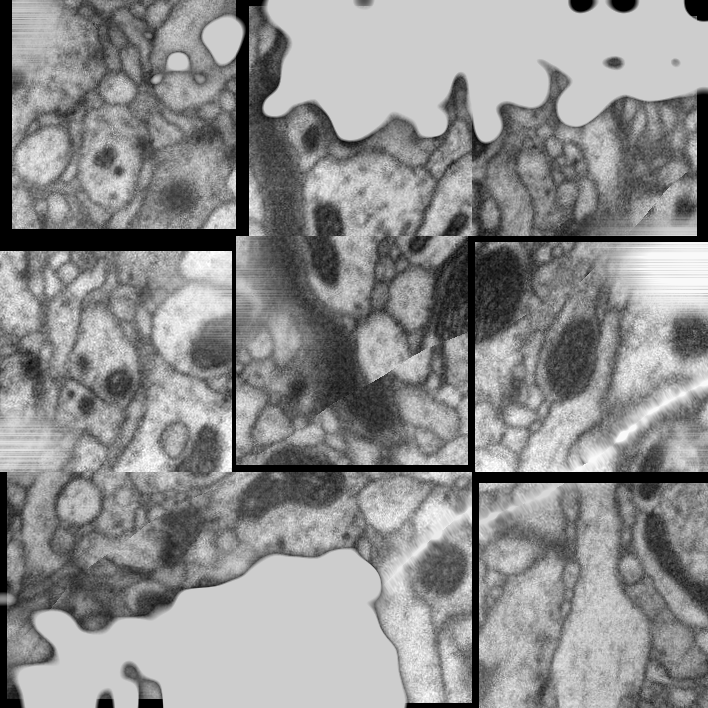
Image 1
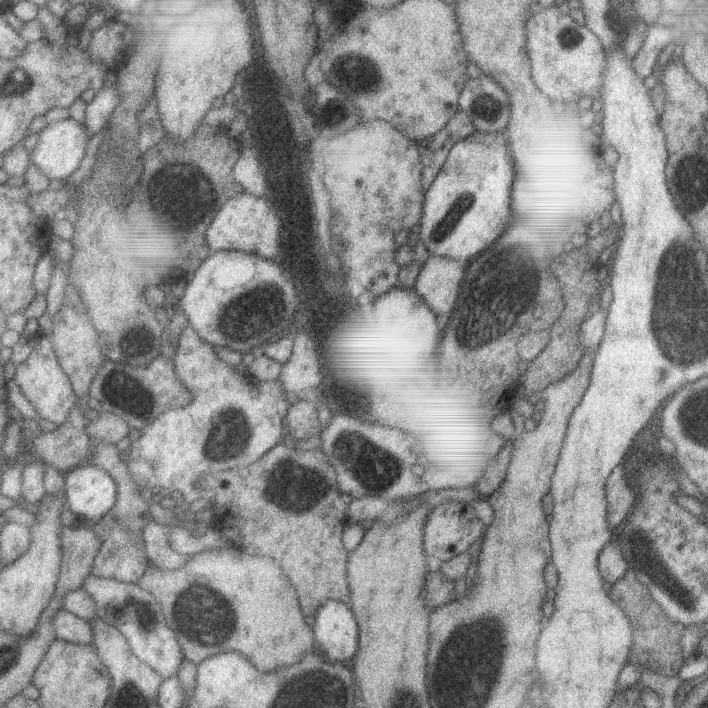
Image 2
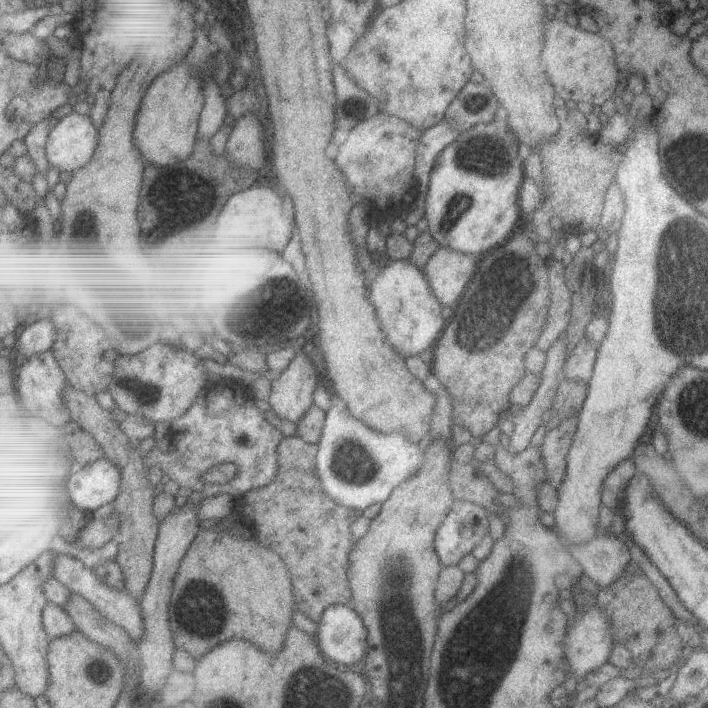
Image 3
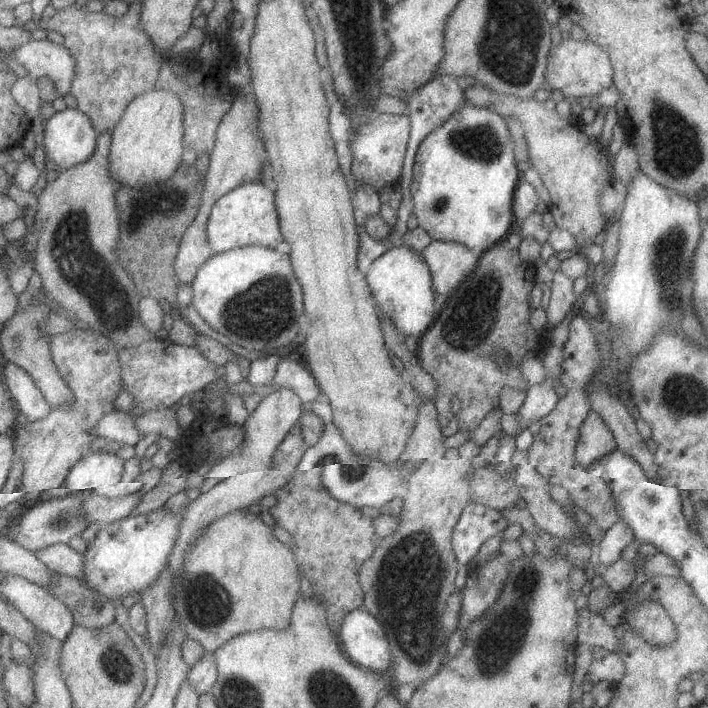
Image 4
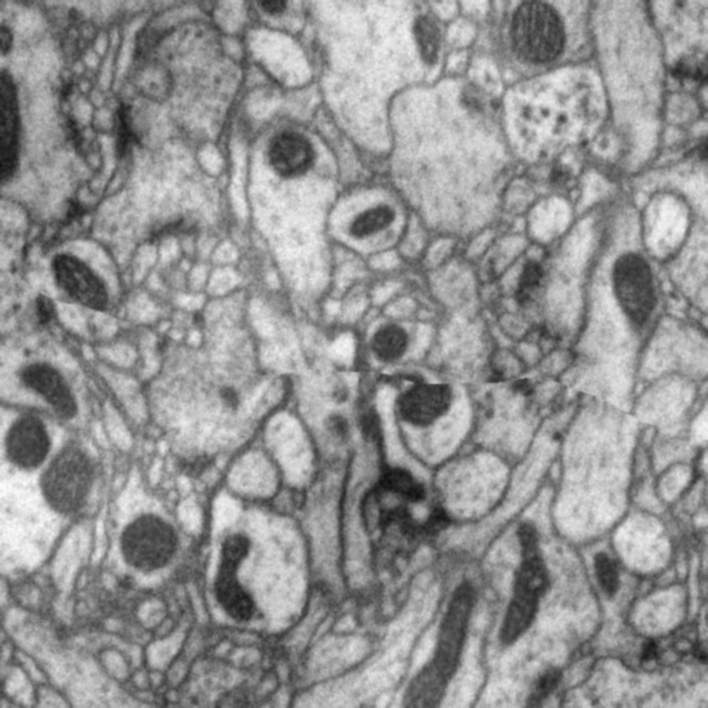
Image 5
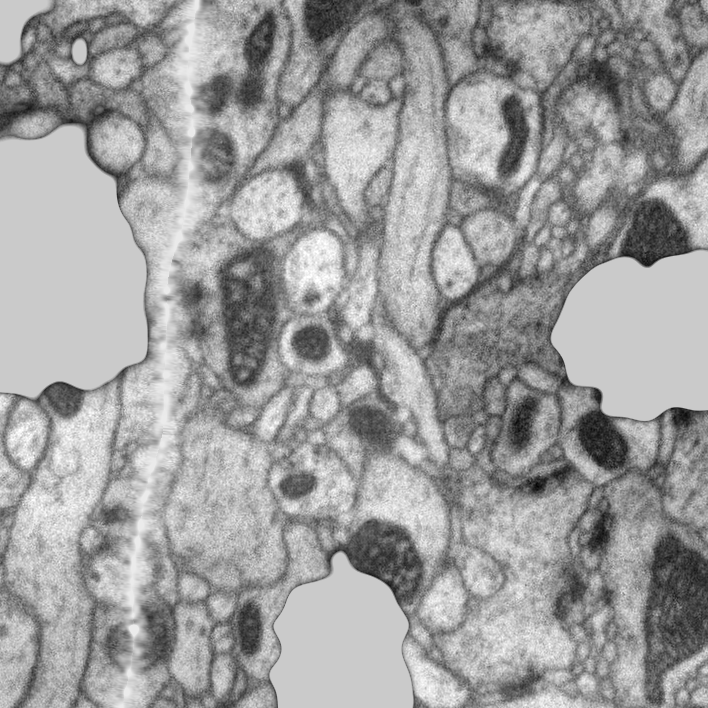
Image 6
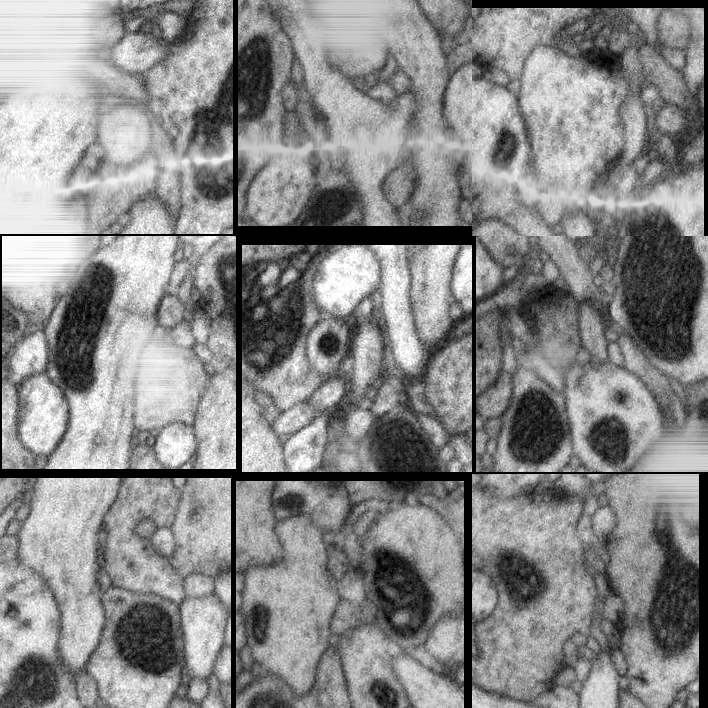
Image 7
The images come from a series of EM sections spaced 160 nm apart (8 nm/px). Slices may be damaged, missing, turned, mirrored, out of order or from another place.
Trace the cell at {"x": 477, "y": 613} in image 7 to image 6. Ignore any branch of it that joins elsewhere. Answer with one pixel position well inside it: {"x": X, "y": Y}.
{"x": 483, "y": 577}

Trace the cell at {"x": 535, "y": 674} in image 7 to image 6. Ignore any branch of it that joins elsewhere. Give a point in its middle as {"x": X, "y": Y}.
{"x": 505, "y": 642}

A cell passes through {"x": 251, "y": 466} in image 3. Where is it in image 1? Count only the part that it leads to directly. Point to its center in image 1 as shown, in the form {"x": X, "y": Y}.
{"x": 225, "y": 431}

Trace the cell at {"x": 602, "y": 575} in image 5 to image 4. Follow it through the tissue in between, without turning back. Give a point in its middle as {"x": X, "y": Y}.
{"x": 118, "y": 62}

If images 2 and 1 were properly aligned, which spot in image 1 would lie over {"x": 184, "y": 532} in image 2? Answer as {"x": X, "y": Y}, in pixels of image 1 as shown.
{"x": 196, "y": 518}

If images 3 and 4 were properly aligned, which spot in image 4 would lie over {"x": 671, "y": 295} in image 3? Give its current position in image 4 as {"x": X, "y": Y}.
{"x": 658, "y": 295}

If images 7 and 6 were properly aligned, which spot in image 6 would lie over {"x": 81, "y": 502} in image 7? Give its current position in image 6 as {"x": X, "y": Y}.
{"x": 81, "y": 503}

